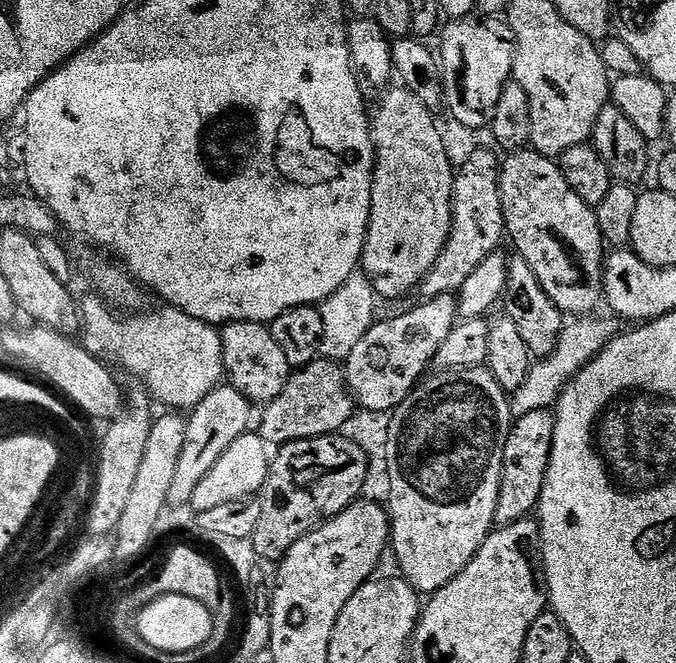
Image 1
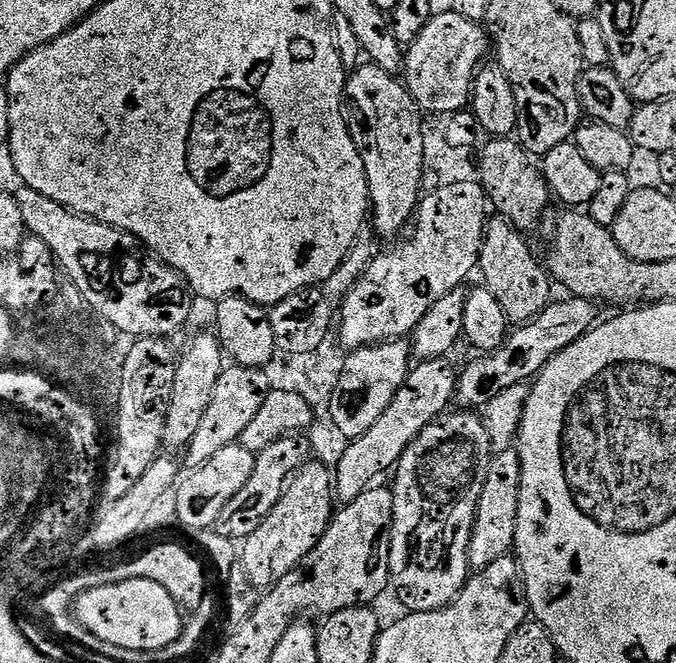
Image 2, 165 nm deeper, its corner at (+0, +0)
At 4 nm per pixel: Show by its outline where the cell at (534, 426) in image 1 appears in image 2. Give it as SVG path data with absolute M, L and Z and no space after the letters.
M516 450L497 453L488 467L487 482L484 483L482 498L476 512L472 531L469 565L476 570L485 568L498 558L509 555L516 542L516 523L518 522L518 494L522 482L520 453Z

